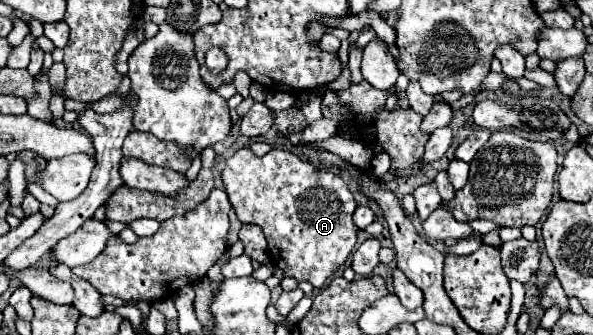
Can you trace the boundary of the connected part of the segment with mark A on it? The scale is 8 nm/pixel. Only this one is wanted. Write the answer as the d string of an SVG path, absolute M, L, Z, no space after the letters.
M243 147L231 159L227 159L223 183L225 191L229 191L229 201L237 213L237 219L241 223L255 223L263 229L269 245L269 259L283 271L285 277L309 281L315 289L321 289L325 281L349 259L359 231L353 223L353 211L357 203L339 175L315 169L315 165L301 161L291 151L271 149L267 155L257 157L249 147Z

